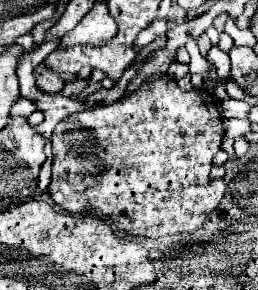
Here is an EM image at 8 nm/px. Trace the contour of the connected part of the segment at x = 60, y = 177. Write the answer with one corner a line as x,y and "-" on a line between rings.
160,76
156,80
144,82
138,90
130,92
126,100
122,102
114,102
110,106
102,106
102,108
94,108
94,110
84,110
84,112
76,112
66,116
64,120
60,120
52,132
52,152
54,152
54,162
52,162
52,182
48,186
48,194
50,198
66,212
72,212
76,216
94,216
106,222
112,222
116,230
122,230
126,234
134,234
134,236
146,236
146,238
160,238
160,236
172,236
172,234
182,234
182,232
196,232
208,218
208,214
220,204
220,200
224,198
226,192
226,184
220,180
212,180
210,178
210,168
212,168
212,158
216,156
216,152
220,150
224,138
224,128
220,124
220,114
216,108
216,102
212,98
212,94
208,94
206,90
190,90
184,92
178,88
176,80
170,76

